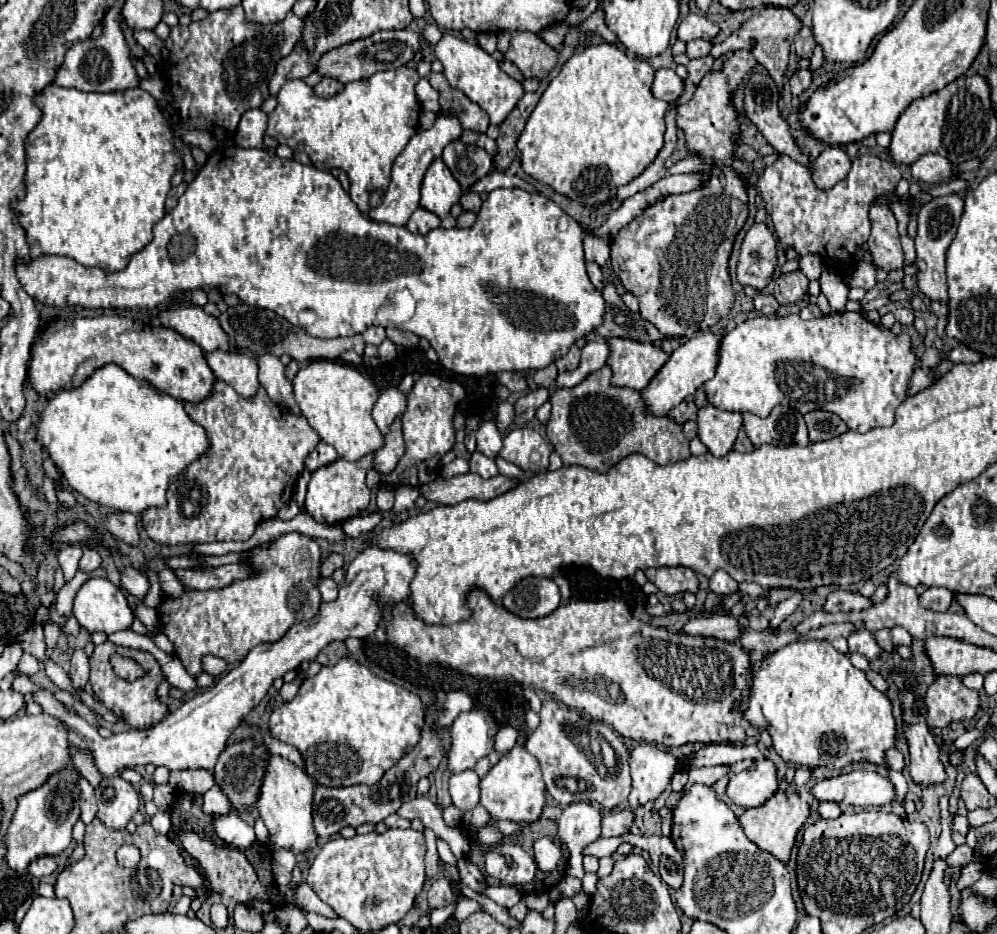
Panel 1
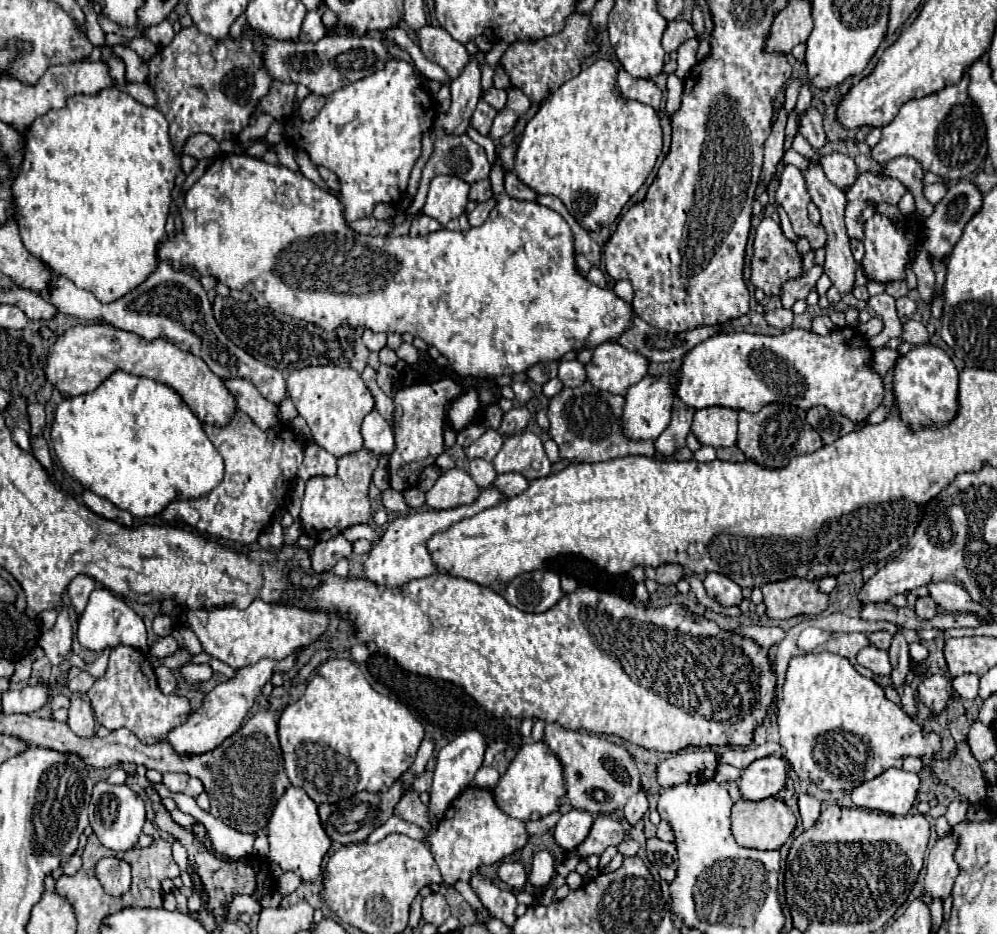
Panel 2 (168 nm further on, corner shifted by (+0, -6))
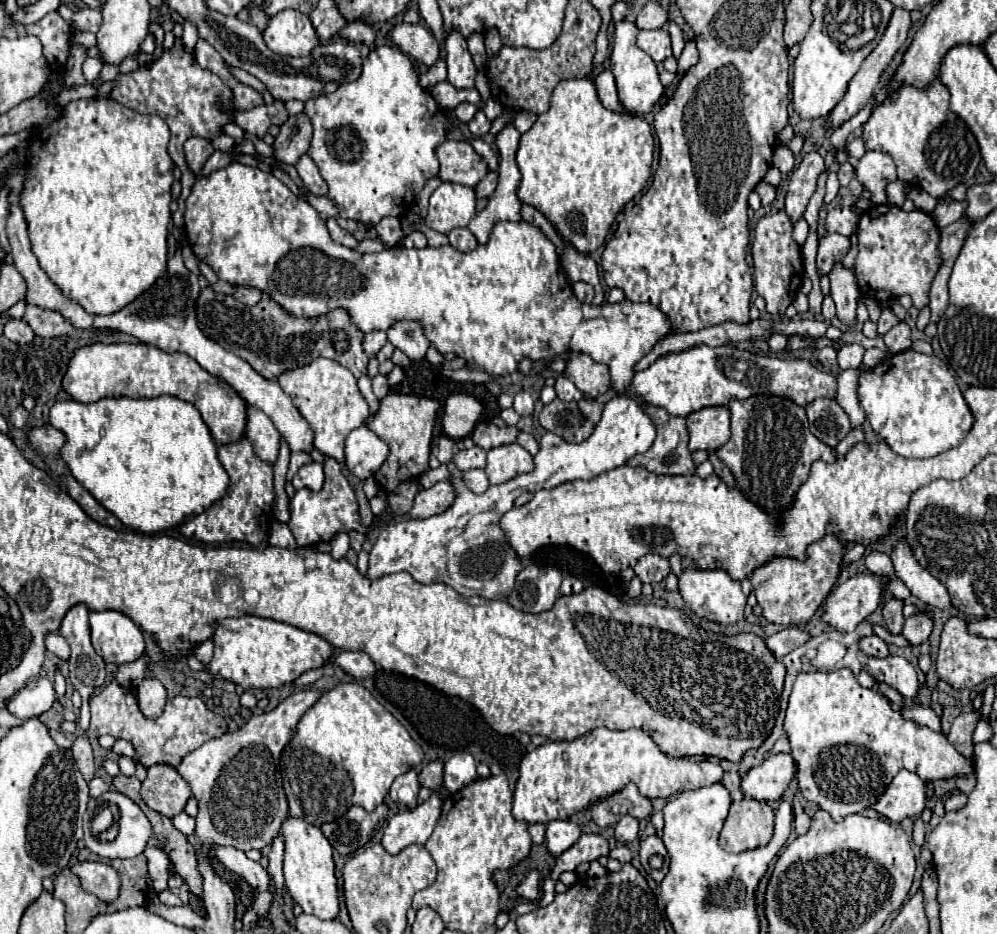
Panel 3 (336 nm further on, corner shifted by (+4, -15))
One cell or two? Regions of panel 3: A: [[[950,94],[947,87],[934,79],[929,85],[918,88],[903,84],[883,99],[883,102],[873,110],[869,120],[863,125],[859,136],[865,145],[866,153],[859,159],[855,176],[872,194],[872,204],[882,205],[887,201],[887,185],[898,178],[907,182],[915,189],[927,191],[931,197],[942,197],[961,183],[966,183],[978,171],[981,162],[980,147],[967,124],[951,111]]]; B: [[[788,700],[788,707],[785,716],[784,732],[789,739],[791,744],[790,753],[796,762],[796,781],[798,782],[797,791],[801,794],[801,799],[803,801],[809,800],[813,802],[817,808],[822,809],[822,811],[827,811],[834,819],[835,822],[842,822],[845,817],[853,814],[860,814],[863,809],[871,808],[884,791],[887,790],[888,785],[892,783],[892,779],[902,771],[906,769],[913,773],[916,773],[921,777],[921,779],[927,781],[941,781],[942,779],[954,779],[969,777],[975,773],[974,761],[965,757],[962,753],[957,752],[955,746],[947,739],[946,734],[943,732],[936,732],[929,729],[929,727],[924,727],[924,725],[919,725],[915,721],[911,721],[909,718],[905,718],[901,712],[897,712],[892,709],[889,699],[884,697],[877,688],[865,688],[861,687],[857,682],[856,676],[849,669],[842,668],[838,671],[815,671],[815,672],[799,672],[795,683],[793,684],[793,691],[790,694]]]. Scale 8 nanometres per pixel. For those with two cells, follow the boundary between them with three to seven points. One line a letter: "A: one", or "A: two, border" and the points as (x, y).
A: two, border (866, 151), (877, 150), (888, 154), (894, 163), (897, 178)
B: one

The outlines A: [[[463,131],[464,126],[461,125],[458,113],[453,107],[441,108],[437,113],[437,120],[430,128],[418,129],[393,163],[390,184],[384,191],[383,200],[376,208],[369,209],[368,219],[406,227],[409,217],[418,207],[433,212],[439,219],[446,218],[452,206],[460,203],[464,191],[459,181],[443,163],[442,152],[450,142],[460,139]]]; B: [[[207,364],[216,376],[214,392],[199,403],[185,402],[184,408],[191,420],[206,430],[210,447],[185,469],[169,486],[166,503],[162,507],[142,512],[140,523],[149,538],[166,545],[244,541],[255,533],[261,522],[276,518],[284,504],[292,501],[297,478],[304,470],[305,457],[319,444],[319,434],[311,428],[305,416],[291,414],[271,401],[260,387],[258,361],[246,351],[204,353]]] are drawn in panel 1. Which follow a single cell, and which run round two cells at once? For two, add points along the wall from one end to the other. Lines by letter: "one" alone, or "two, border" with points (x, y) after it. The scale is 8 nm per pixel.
A: two, border (441, 158), (435, 159), (428, 166), (422, 177), (418, 202), (420, 206)
B: two, border (216, 379), (218, 378), (228, 383), (247, 399), (255, 395), (260, 387)

